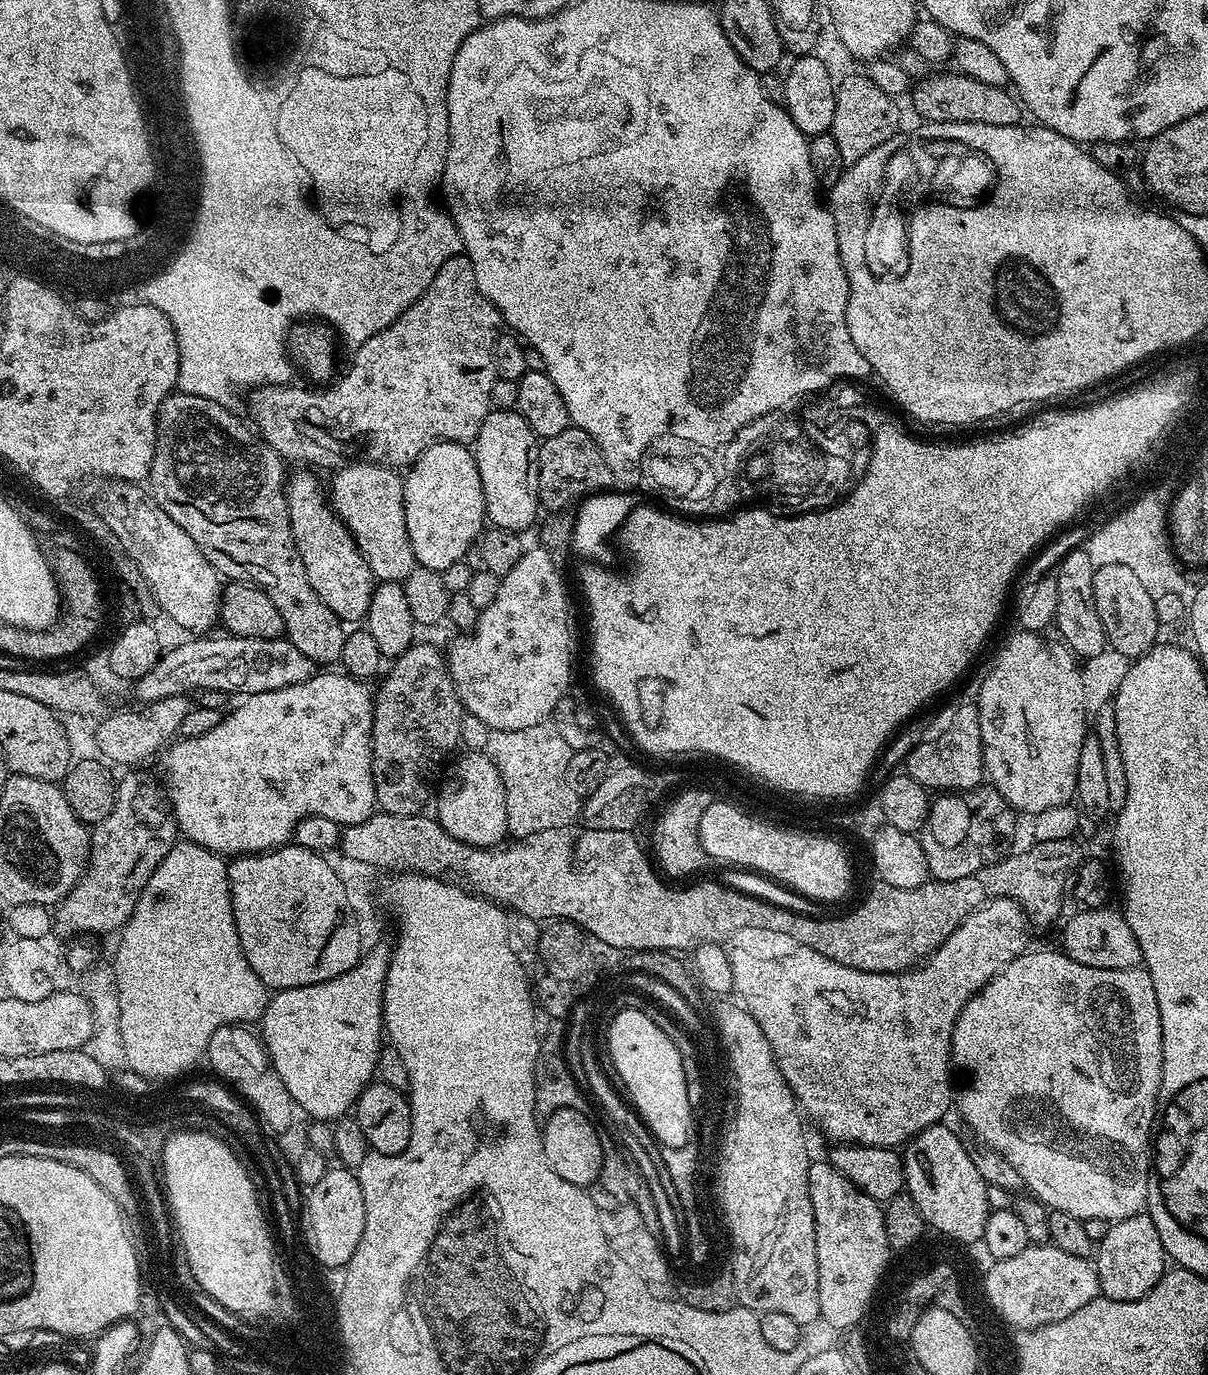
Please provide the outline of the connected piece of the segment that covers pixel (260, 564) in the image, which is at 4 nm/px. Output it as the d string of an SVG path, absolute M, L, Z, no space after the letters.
M179 390L173 391L171 396L167 396L164 399L156 415L156 445L154 446L154 458L152 459L152 465L146 477L147 483L152 483L152 486L150 485L150 493L153 499L164 508L166 514L168 514L186 534L192 537L198 546L198 550L206 556L225 581L252 584L266 593L270 598L270 602L274 602L274 606L278 606L278 614L282 614L284 636L289 642L293 643L306 658L312 660L316 666L327 665L324 664L327 660L332 660L332 662L339 661L340 647L346 635L346 628L342 621L334 614L334 610L330 610L330 606L326 606L326 602L322 602L322 598L318 598L318 590L314 590L314 586L310 586L310 578L306 575L306 566L302 566L302 558L296 549L294 534L290 526L288 494L286 491L286 471L284 472L284 467L286 467L285 461L263 438L254 434L253 429L249 427L247 423L244 425L230 409L231 407L219 404L217 400L198 398L194 394L186 394Z

